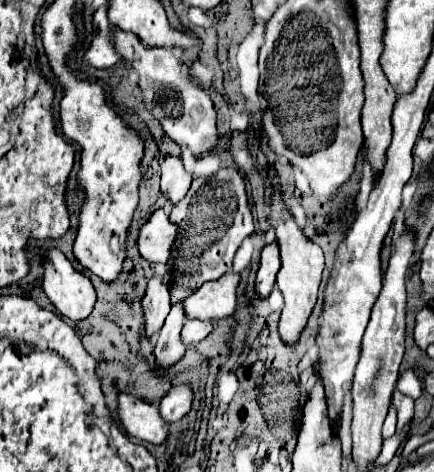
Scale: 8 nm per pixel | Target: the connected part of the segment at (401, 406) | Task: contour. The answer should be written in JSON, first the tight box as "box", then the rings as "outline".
{"box":[392,390,414,434],"outline":[[[394,390],[394,396],[392,396],[392,404],[396,406],[396,412],[398,412],[398,424],[396,424],[396,434],[400,434],[412,420],[414,416],[414,400],[400,394],[398,390]]]}

